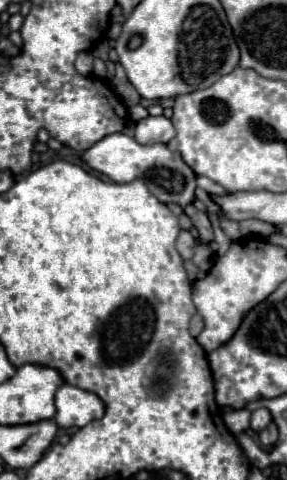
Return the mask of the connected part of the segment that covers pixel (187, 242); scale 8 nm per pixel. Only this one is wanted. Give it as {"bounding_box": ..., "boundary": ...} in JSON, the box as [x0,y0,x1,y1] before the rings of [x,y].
{"bounding_box":[177,231,195,259],"boundary":[[[181,231],[177,237],[177,251],[181,253],[183,259],[191,259],[193,257],[193,247],[195,247],[195,239],[189,231]]]}

